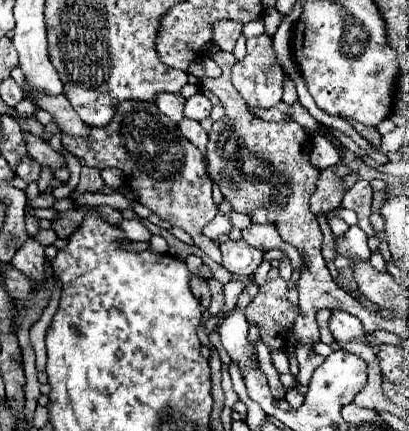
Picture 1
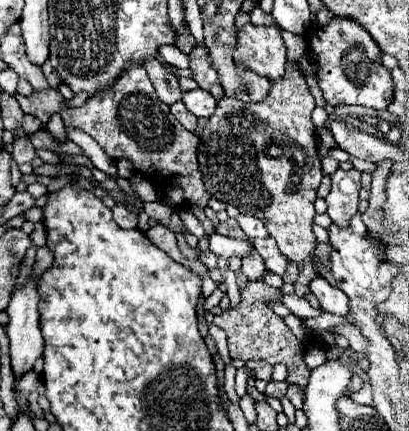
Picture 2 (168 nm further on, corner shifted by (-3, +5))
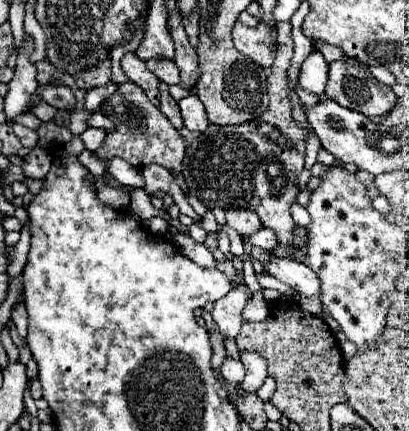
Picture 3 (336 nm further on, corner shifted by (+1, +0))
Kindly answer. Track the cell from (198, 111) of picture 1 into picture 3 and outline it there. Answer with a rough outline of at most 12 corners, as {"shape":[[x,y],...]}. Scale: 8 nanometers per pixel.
{"shape":[[195,94],[179,102],[183,126],[205,132],[207,114]]}

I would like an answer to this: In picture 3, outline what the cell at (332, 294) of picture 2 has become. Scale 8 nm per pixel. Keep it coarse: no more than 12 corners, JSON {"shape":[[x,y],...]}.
{"shape":[[275,256],[263,262],[267,274],[301,296],[319,296],[319,278],[309,266]]}

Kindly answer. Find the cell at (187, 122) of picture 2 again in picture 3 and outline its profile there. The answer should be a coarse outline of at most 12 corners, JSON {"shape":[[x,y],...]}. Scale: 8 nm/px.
{"shape":[[159,82],[159,110],[181,130],[181,114],[177,102],[167,92],[169,86]]}

